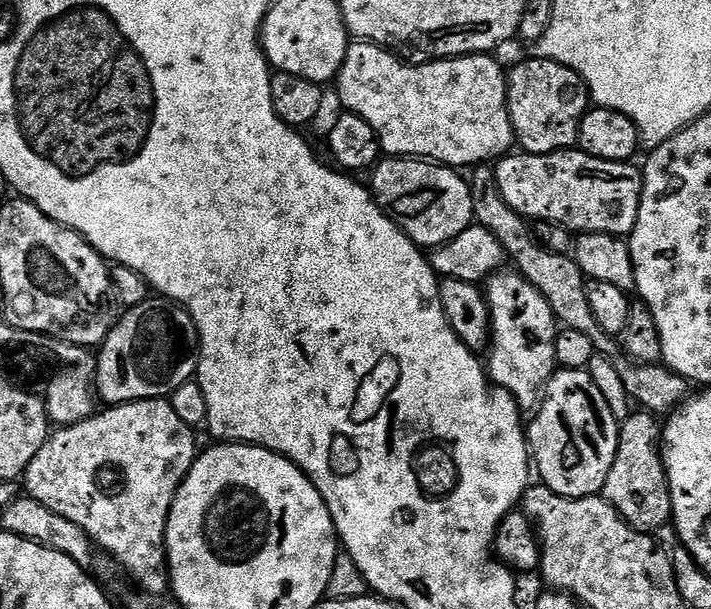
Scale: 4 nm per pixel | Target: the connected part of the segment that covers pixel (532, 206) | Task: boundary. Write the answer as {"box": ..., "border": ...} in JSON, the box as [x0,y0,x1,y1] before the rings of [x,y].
{"box":[494,150,644,238],"border":[[[579,150],[551,152],[545,156],[519,154],[505,155],[505,160],[497,159],[494,164],[494,175],[501,196],[515,212],[529,221],[549,220],[552,224],[565,224],[573,228],[576,234],[601,232],[607,236],[626,238],[638,220],[638,206],[644,185],[644,177],[635,163],[622,160],[603,160]]]}

